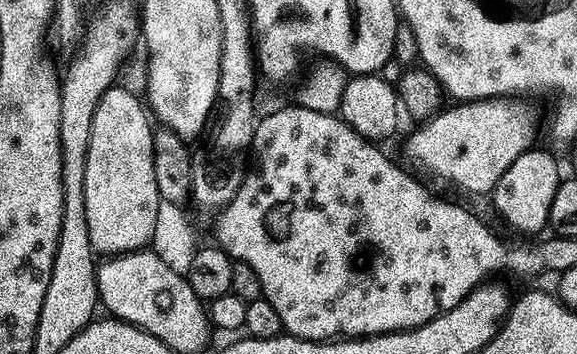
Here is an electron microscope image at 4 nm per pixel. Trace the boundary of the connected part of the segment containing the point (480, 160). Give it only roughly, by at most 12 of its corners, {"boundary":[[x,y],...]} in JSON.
{"boundary":[[510,96],[453,104],[405,154],[488,195],[534,145],[537,114]]}

